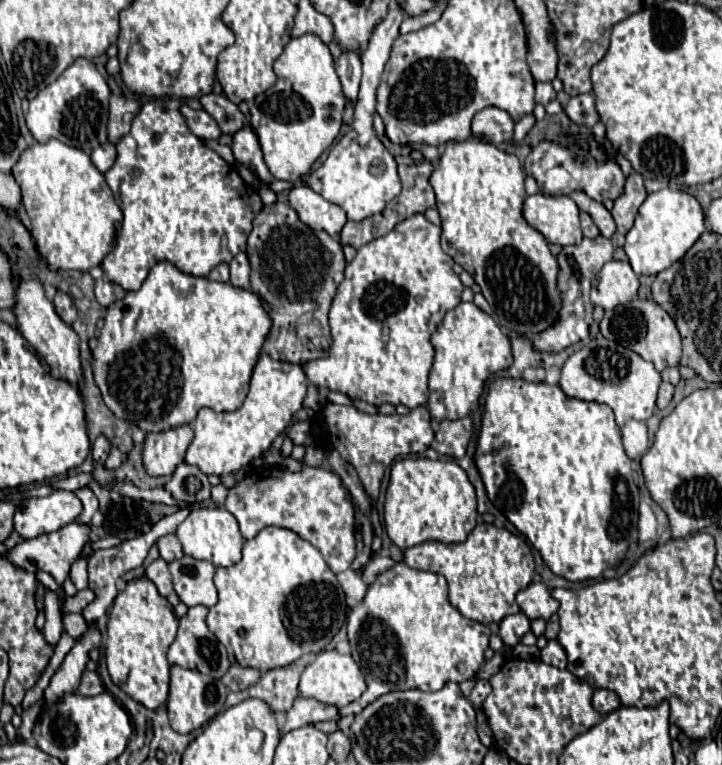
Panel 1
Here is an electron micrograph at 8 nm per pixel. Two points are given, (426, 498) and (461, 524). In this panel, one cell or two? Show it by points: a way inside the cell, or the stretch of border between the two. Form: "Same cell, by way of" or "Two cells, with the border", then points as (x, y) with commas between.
Same cell, by way of (449, 521), (452, 533), (460, 531)

